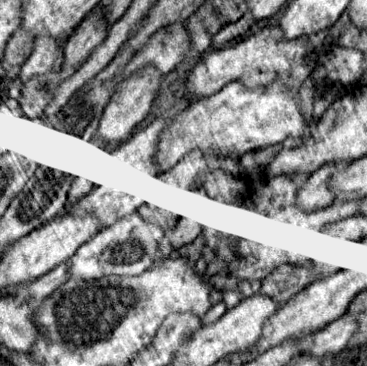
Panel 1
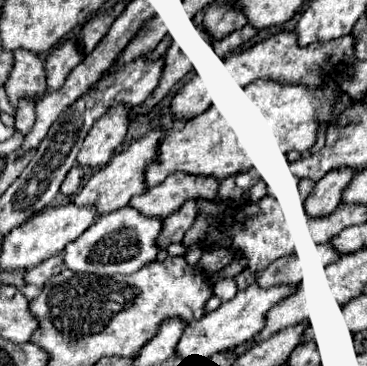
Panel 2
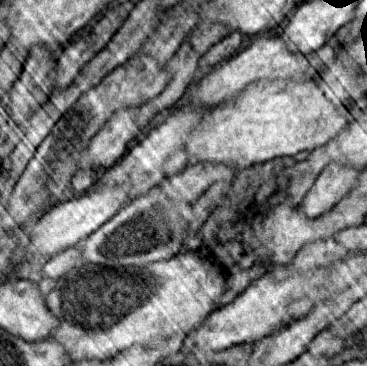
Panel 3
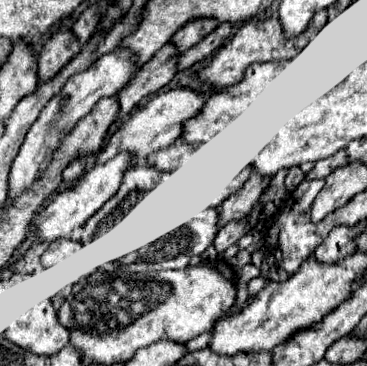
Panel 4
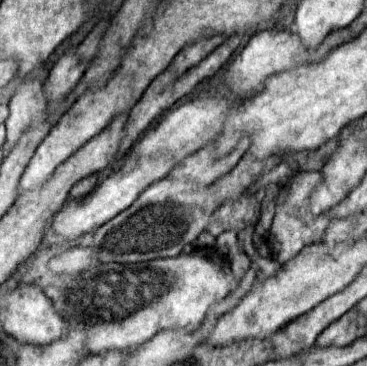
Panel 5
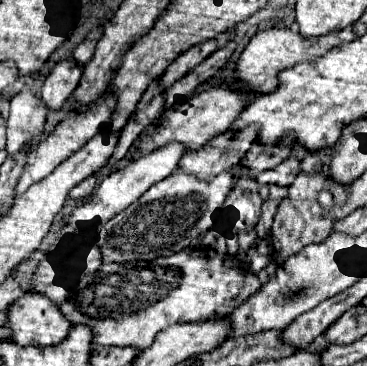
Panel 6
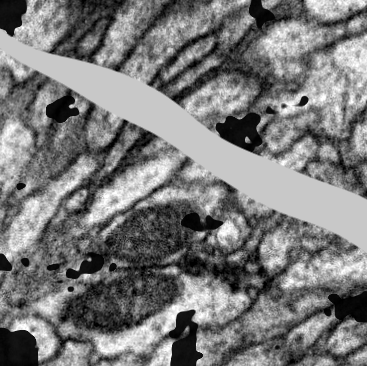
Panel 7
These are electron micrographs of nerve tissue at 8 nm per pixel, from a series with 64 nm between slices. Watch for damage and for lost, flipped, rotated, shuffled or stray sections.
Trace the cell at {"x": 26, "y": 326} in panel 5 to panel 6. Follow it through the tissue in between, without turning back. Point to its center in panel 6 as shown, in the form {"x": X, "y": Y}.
{"x": 37, "y": 322}

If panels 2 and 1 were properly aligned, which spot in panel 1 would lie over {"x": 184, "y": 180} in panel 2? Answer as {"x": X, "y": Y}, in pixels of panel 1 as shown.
{"x": 207, "y": 154}

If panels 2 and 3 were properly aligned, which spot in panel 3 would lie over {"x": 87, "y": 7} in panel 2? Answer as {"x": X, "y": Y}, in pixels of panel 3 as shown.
{"x": 104, "y": 0}

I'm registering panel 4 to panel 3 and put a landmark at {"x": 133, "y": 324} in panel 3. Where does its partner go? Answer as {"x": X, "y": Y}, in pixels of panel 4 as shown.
{"x": 137, "y": 330}

